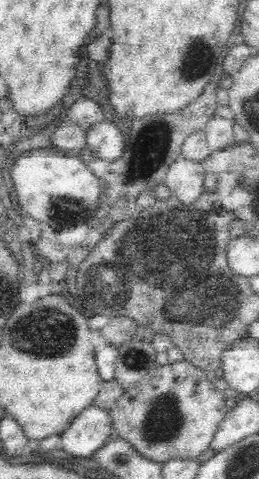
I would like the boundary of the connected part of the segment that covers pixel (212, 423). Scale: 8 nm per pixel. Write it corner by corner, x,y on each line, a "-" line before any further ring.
183,359
157,365
146,379
135,384
109,410
114,435
127,441
143,457
157,463
171,459
196,459
214,441
227,406
224,391
217,391
202,367

